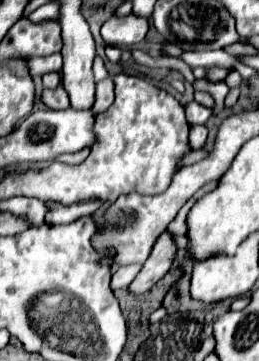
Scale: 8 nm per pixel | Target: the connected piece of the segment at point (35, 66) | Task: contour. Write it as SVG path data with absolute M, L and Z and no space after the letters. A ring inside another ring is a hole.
M53 53L49 57L33 57L27 59L27 69L31 71L31 77L35 79L35 91L39 95L39 79L45 73L61 71L61 53Z

